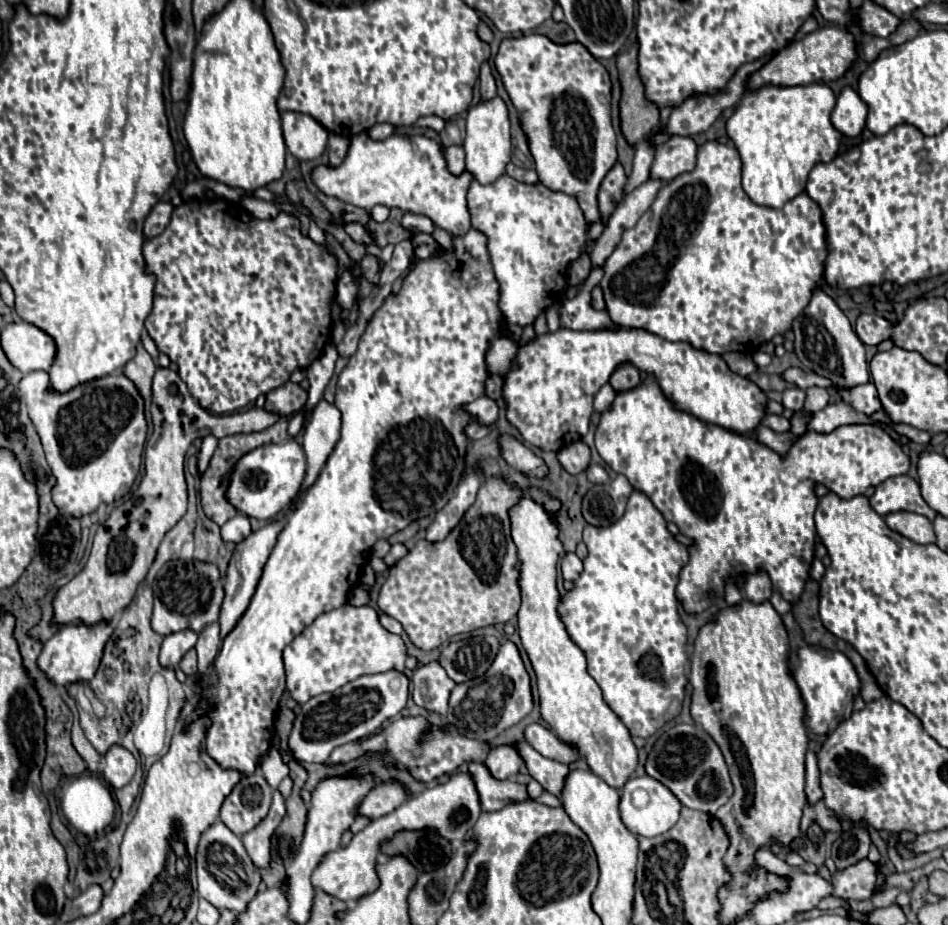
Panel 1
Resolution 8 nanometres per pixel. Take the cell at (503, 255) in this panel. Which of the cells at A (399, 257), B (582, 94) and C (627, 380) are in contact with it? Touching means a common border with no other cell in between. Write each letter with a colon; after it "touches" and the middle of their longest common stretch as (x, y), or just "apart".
A: apart
B: touches (569, 194)
C: apart

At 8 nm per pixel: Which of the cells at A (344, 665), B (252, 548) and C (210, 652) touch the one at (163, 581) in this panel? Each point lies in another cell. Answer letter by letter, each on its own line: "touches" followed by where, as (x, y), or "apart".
A: apart
B: touches (222, 599)
C: touches (206, 625)

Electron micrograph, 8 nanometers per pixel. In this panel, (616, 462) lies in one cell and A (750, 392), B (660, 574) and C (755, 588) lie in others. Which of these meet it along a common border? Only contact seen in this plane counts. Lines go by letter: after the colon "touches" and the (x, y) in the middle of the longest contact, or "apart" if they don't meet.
A: touches (692, 414)
B: touches (652, 503)
C: touches (768, 577)

